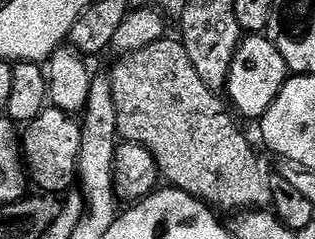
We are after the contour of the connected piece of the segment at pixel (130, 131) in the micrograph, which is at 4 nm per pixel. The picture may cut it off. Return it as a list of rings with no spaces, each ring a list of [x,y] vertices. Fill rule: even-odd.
[[[164,39],[136,53],[120,56],[116,60],[119,62],[116,63],[115,70],[110,70],[120,138],[123,141],[141,143],[141,147],[150,151],[159,168],[160,178],[168,186],[198,197],[216,210],[246,211],[266,206],[271,199],[267,186],[269,177],[266,172],[263,174],[263,169],[255,158],[254,147],[239,130],[240,122],[229,112],[224,98],[216,90],[209,88],[201,75],[197,75],[197,67],[193,67],[189,51],[185,51],[182,40],[171,40]]]

